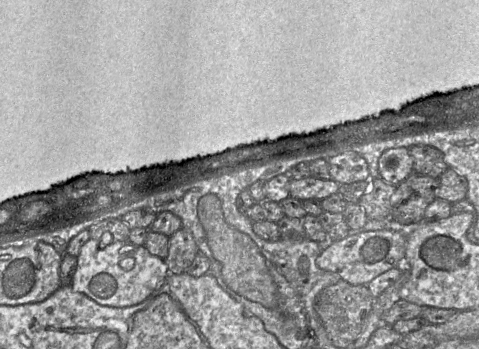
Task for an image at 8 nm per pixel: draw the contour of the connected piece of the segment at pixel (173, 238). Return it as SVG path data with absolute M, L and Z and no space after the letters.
M176 231L169 237L168 255L164 259L170 274L183 274L194 261L199 249L190 232Z

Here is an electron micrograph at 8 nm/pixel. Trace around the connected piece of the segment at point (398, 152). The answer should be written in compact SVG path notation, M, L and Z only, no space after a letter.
M391 148L378 161L379 176L386 183L398 186L413 173L413 161L407 148Z

